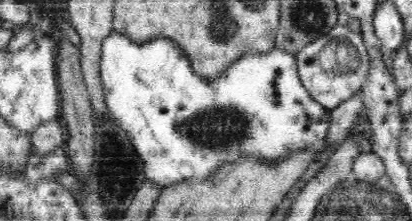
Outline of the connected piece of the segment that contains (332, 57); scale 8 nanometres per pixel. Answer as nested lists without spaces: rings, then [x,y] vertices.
[[[342,25],[333,27],[329,34],[303,47],[296,54],[296,61],[303,86],[313,100],[328,110],[350,99],[355,92],[360,92],[370,67],[368,50],[362,36]]]

